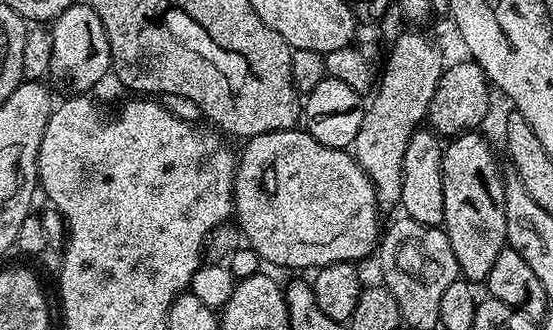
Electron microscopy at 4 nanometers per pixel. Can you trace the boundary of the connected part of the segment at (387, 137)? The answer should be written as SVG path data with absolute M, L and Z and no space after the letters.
M409 28L393 42L389 59L385 62L385 75L380 75L381 87L376 87L377 95L373 103L365 106L363 124L359 124L359 136L355 136L351 153L363 172L373 181L377 193L378 207L396 207L401 200L403 188L403 152L411 136L426 121L431 96L441 82L443 73L442 51L438 43L420 34L420 29Z

